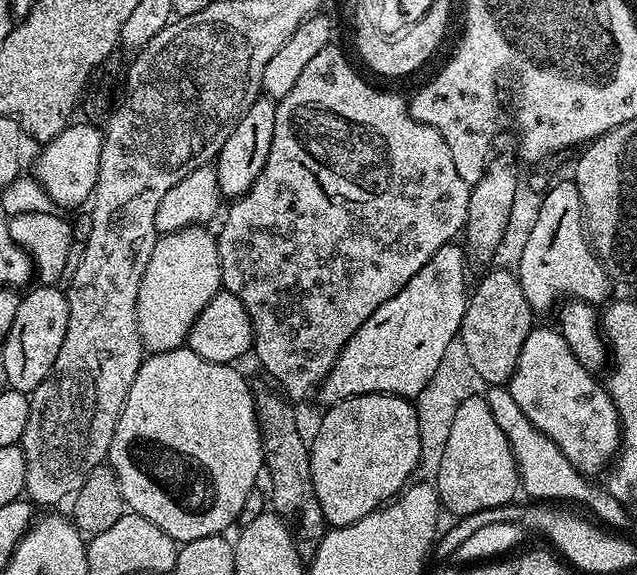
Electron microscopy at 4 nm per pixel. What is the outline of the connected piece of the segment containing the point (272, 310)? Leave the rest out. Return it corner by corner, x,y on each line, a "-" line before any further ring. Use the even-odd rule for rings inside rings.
336,46
319,50
303,74
299,74
295,86
291,86
291,94
287,94
277,104
275,114
275,134
271,138
271,150
267,154
267,162
255,178
251,190
236,197
225,216
225,225
221,232
216,233
217,249
219,250
219,266
221,267
221,282
224,291
235,294
239,302
247,310
253,327
252,351
257,352
257,360
265,367
269,376
274,376
281,383
280,391
290,401
305,400
318,391
325,375
335,366
341,351
347,346
351,334
387,302
427,262
444,244
456,241
462,235
467,218
467,202
471,185
459,178
459,170
455,170
455,161
451,158
451,150
447,150
447,142
443,142
443,134
423,122
419,122
409,112
406,97
396,96
393,92
384,92
381,88
372,88
355,69
349,65
349,60

